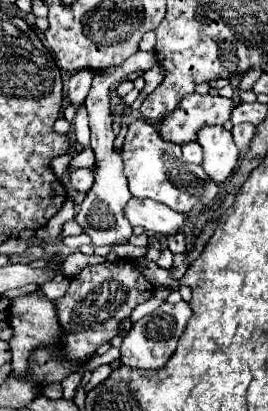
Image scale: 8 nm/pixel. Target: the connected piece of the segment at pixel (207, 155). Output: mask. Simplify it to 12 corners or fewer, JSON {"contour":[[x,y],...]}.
{"contour":[[221,125],[201,127],[201,167],[215,183],[233,175],[239,149]]}

